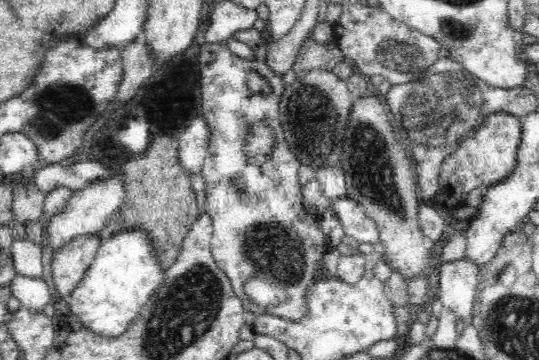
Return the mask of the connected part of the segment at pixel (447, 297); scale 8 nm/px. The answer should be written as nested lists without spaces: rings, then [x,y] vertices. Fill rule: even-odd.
[[[462,258],[458,261],[443,262],[437,264],[440,277],[438,282],[437,298],[442,301],[443,307],[448,307],[457,316],[458,320],[465,321],[464,325],[468,325],[472,320],[472,311],[474,309],[474,301],[476,299],[475,289],[480,276],[480,269],[476,264],[470,262],[468,258]]]

